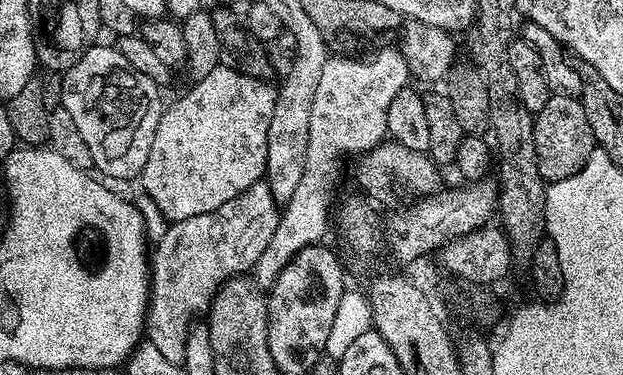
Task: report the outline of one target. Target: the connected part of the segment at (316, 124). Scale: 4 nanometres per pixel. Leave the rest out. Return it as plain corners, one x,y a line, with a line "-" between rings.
400,48
377,49
366,57
345,56
349,55
330,56
323,66
323,75
312,100
305,170
295,193
280,210
271,243
267,243
267,248
253,264
251,276
258,286
273,286
283,267
287,267
303,247
318,244
329,225
331,229
331,210
335,205
333,191
341,177
341,160
368,153
386,140
391,99
410,84
411,70

